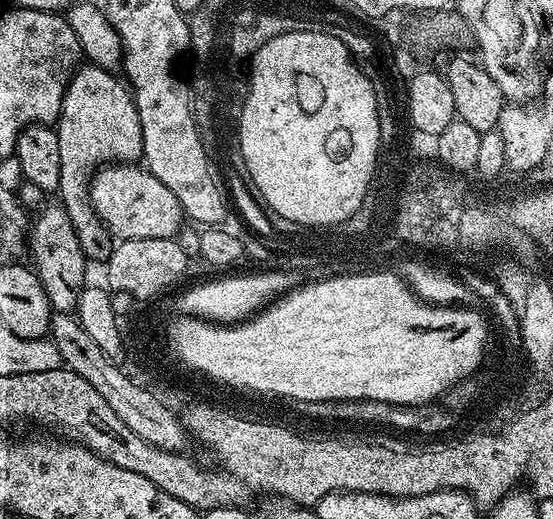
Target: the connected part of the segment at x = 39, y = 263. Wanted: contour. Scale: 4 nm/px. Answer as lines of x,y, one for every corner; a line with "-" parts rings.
45,204
35,211
30,229
26,234
26,250
32,253
30,265
36,271
42,288
48,293
48,302
58,314
71,314
76,309
80,294
84,291
84,265
86,259
78,244
78,236
74,224
70,224
70,216
59,204

